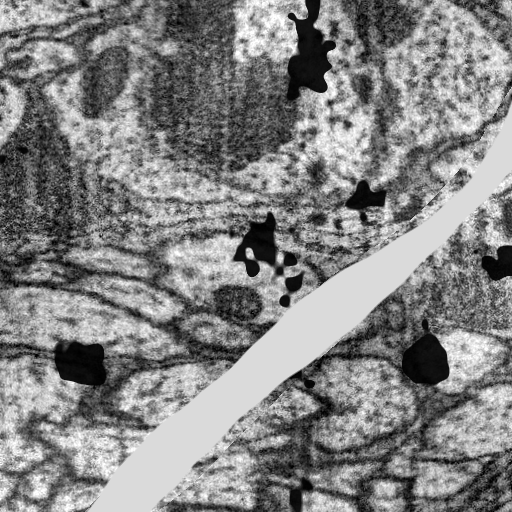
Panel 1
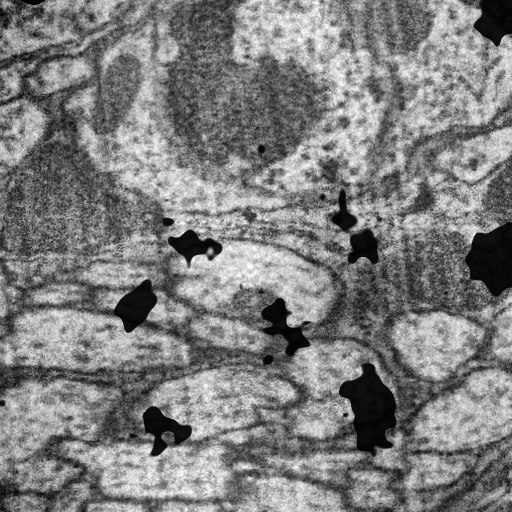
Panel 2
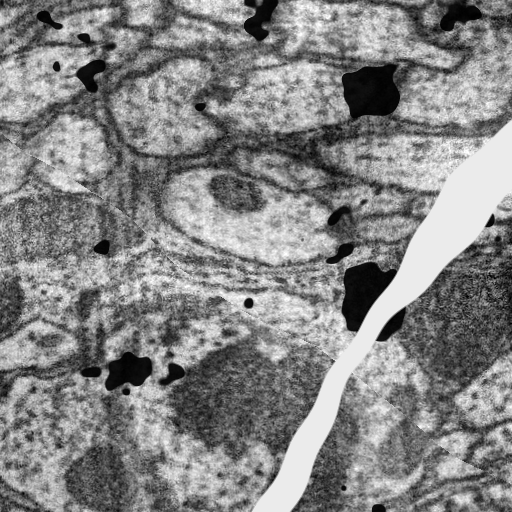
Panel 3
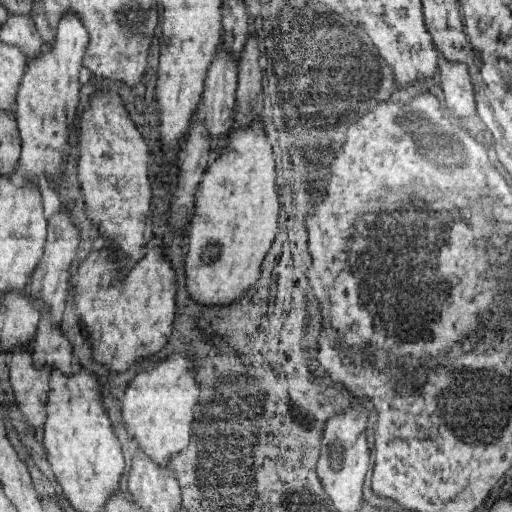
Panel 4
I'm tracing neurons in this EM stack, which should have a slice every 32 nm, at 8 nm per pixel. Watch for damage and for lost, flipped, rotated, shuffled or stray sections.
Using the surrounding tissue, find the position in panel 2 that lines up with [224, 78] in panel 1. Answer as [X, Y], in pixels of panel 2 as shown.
[229, 80]

